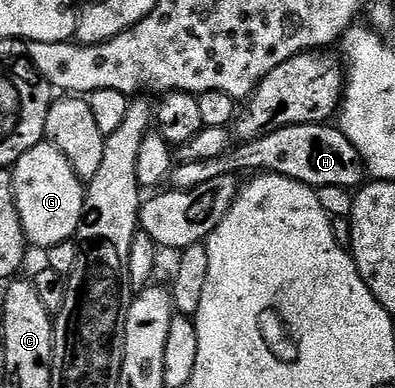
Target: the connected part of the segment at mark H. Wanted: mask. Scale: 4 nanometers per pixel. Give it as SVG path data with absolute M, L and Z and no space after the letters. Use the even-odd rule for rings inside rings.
M327 122L284 126L255 140L239 143L233 150L220 154L220 158L175 163L174 169L170 171L169 187L192 190L196 186L204 186L204 182L212 182L212 178L242 174L242 171L253 173L255 170L265 170L299 180L300 183L315 190L324 186L357 189L367 179L366 164L362 161L357 146L354 145L357 143L347 136L341 127L333 128L332 125L333 123Z

